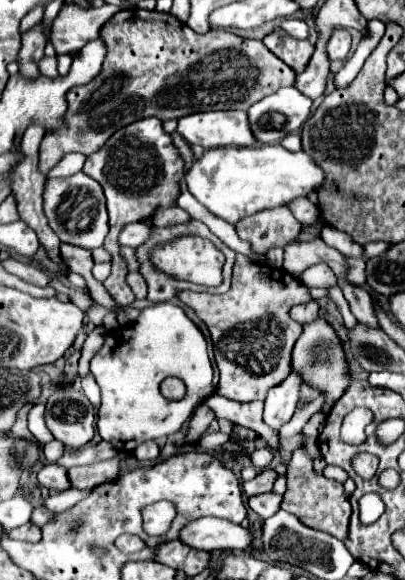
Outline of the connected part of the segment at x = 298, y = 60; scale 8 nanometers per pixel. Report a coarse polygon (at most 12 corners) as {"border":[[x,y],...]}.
{"border":[[281,28],[263,44],[297,74],[305,70],[313,44]]}

